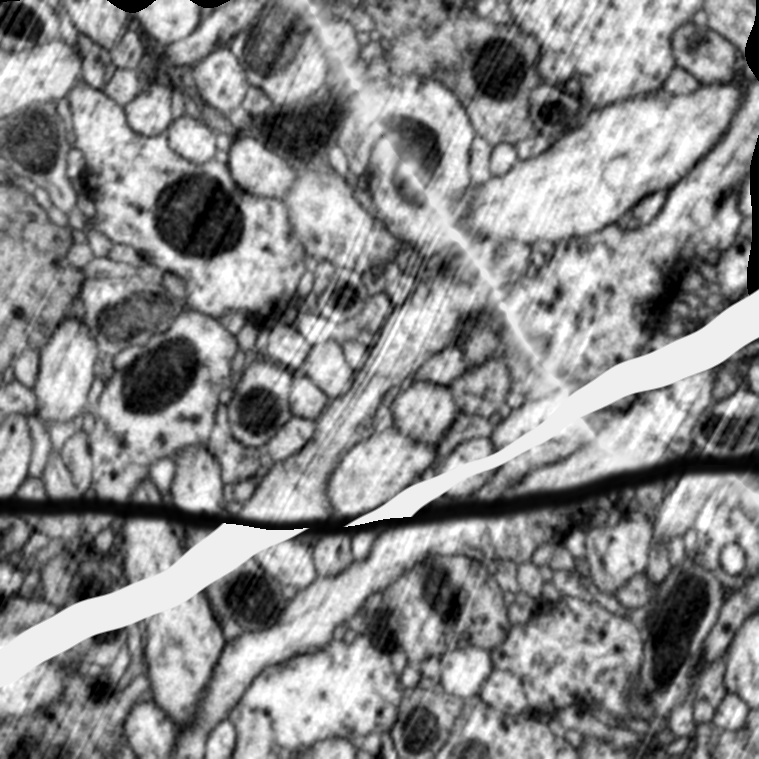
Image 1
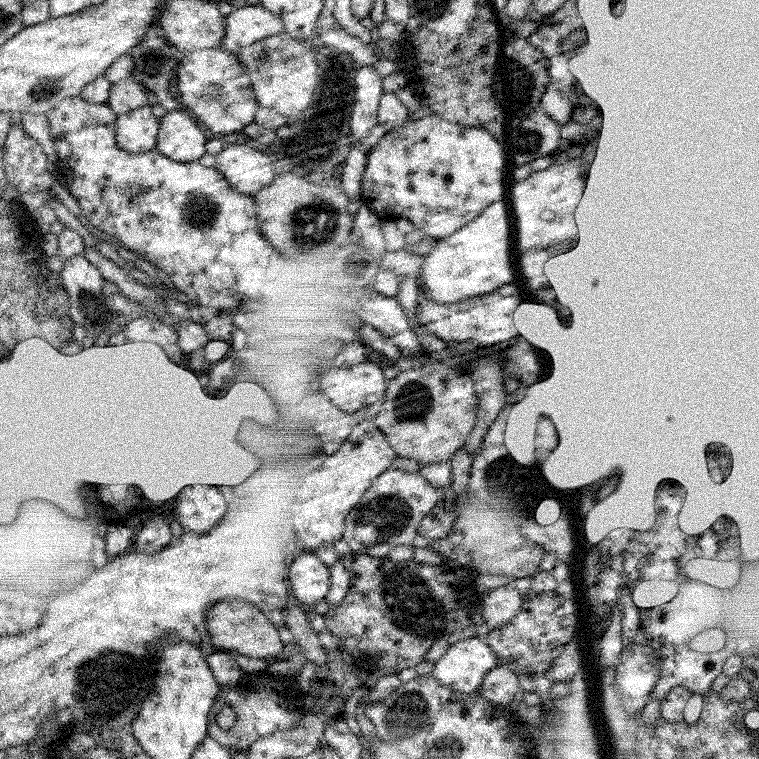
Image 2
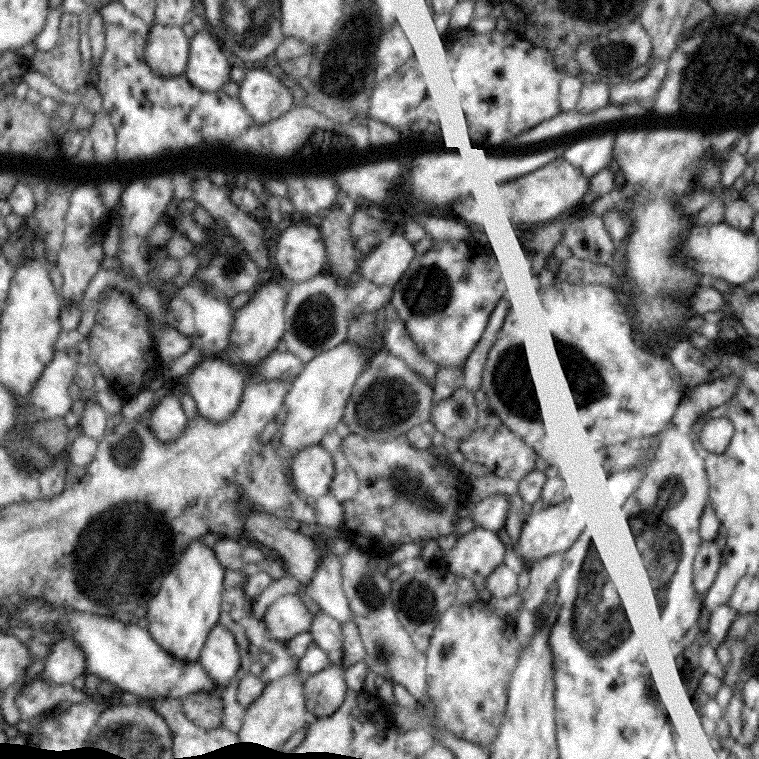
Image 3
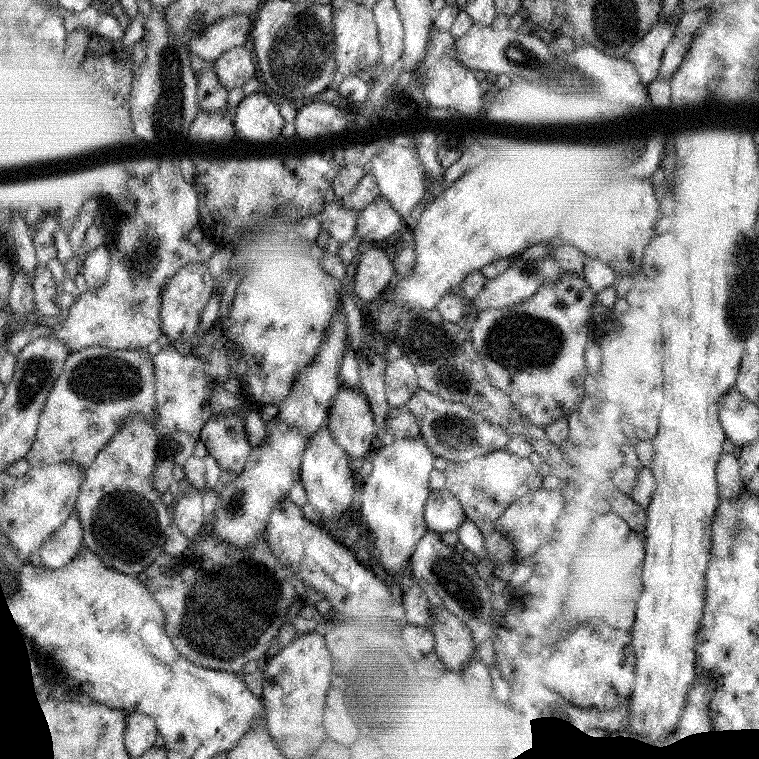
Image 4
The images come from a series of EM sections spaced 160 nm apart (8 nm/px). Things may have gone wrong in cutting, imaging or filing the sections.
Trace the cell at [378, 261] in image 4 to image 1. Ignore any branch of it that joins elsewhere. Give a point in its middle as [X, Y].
[308, 400]

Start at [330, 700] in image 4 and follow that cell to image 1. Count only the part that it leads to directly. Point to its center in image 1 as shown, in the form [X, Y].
[222, 746]

